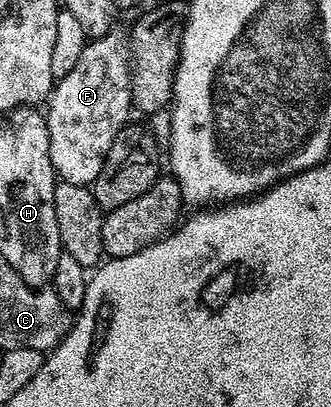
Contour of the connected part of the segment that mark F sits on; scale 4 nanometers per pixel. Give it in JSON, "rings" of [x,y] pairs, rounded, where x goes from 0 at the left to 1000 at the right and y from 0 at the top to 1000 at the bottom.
{"rings":[[[353,71],[320,84],[275,93],[242,130],[242,150],[193,192],[166,201],[139,253],[136,287],[148,332],[148,393],[157,396],[172,437],[230,457],[275,457],[287,435],[308,420],[311,396],[335,351],[369,314],[384,305],[390,278],[399,278],[393,241],[393,157],[375,143],[387,125],[387,96]]]}

